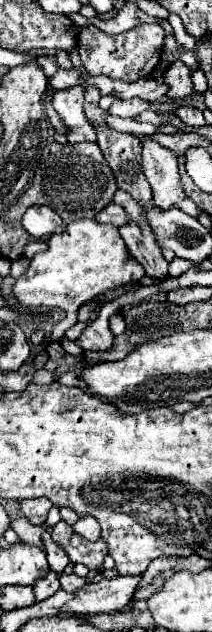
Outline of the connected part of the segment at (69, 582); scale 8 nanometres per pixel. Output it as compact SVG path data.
M62 573L58 579L60 579L64 591L76 591L78 587L84 587L84 585L88 583L86 577L78 577L78 575L74 575L74 573L72 573L72 575L64 575L64 573Z

